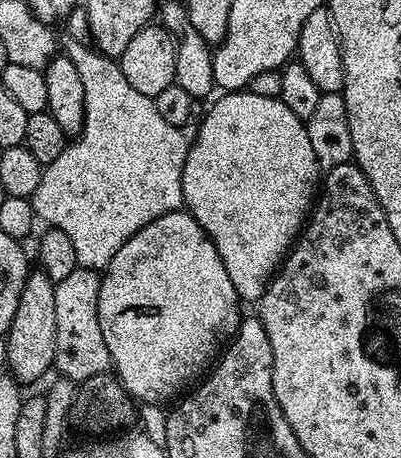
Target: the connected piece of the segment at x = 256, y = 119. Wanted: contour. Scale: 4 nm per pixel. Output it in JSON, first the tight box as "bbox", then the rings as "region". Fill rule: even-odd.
{"bbox":[183,92,319,303],"region":[[[225,92],[222,98],[210,108],[197,130],[197,138],[192,139],[189,147],[189,155],[183,168],[183,196],[185,197],[184,209],[198,224],[205,229],[207,236],[215,244],[219,256],[223,260],[223,268],[227,268],[227,276],[231,276],[231,284],[235,284],[235,292],[242,303],[260,303],[263,292],[269,287],[269,282],[277,273],[282,262],[285,261],[290,250],[293,249],[311,211],[315,205],[315,191],[319,186],[319,167],[316,162],[314,149],[308,135],[306,123],[287,104],[283,104],[280,98],[268,98],[267,96],[255,96],[248,92]]]}

